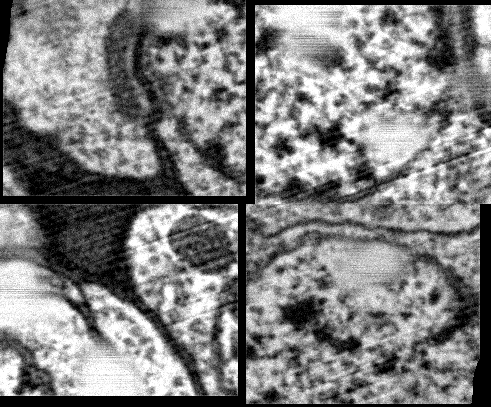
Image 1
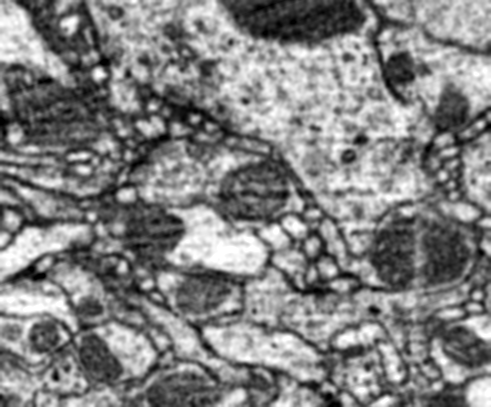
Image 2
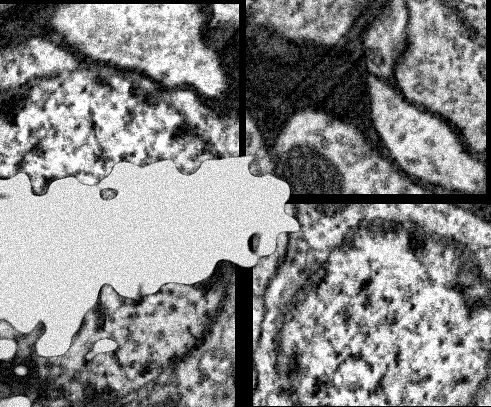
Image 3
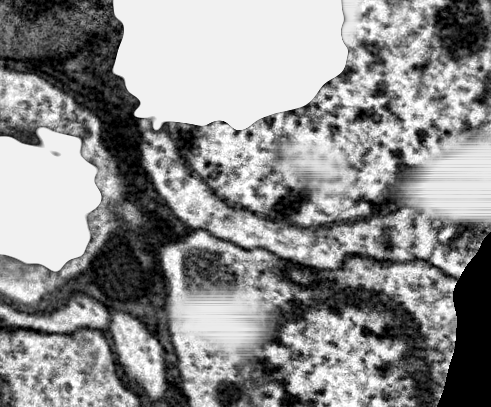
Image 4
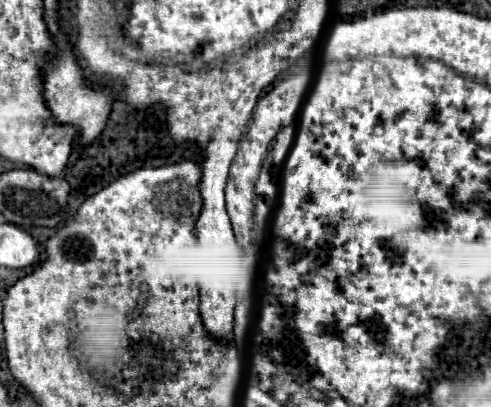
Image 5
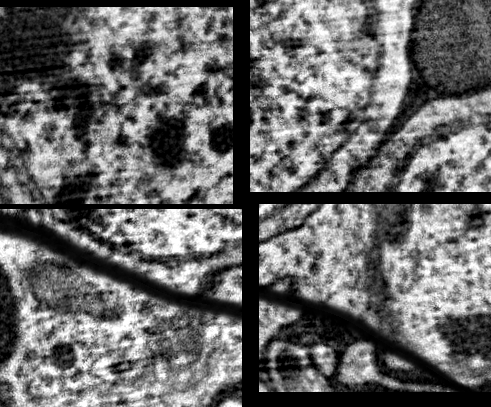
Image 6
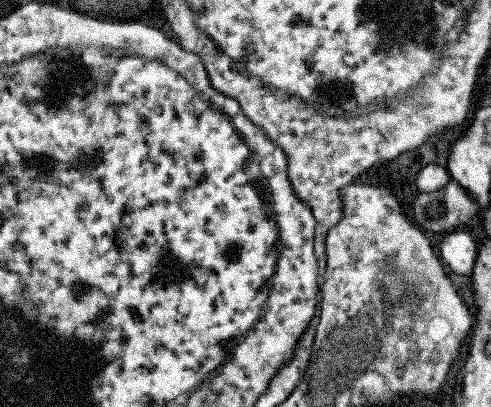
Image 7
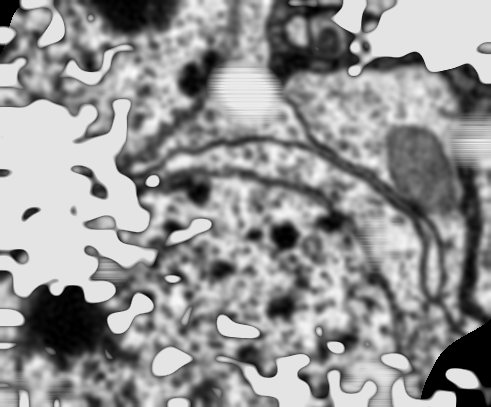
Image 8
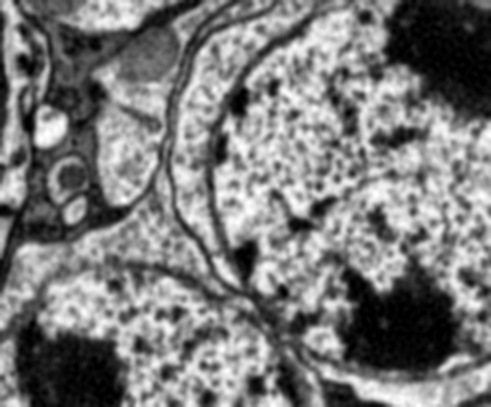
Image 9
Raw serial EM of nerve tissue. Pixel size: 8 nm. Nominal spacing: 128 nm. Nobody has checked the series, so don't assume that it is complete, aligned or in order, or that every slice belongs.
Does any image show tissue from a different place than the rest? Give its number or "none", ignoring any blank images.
2

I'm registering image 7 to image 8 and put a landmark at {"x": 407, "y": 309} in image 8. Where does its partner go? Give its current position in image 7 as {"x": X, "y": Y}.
{"x": 216, "y": 394}

